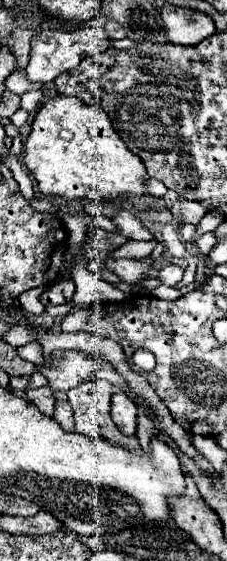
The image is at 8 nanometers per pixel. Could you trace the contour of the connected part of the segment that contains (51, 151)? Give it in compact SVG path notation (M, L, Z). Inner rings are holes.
M56 95L48 99L32 121L32 131L24 143L24 163L38 181L38 191L44 197L64 197L64 199L122 199L146 195L144 181L148 179L144 165L138 155L132 155L120 135L114 131L108 115L100 107L84 105L76 97Z

